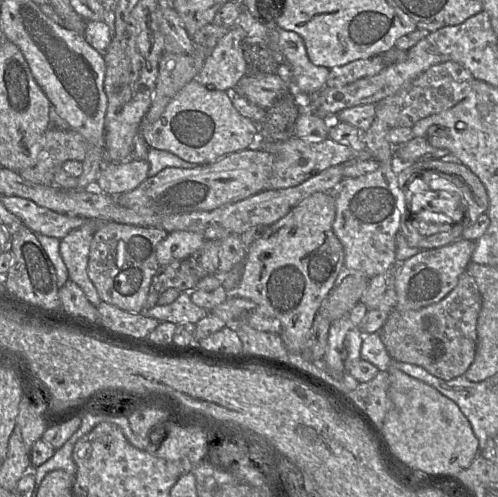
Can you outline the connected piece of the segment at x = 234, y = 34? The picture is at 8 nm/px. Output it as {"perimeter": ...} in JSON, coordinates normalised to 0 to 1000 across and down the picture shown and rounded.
{"perimeter":[[[482,52],[464,54],[434,93],[420,101],[396,161],[424,181],[466,187],[480,161],[498,151],[486,109],[490,76],[492,66]]]}

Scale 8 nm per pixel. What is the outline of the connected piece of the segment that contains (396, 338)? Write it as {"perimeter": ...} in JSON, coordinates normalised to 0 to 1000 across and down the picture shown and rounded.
{"perimeter":[[[930,547],[916,577],[886,606],[839,624],[787,624],[763,664],[765,682],[789,726],[849,738],[894,767],[936,751],[958,700],[958,646],[968,598],[954,561]]]}

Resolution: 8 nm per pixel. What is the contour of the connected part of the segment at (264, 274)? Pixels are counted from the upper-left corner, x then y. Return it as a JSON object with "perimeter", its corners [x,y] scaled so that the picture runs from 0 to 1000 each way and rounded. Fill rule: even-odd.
{"perimeter":[[[635,386],[542,453],[532,471],[496,501],[484,563],[468,594],[460,594],[502,602],[524,620],[526,632],[558,642],[566,656],[560,674],[582,710],[608,710],[622,700],[624,662],[639,622],[697,547],[689,493],[667,461],[673,433],[675,412],[665,390]]]}

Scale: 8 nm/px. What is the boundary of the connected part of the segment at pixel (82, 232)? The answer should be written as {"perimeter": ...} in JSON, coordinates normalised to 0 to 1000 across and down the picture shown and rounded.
{"perimeter":[[[175,441],[163,457],[131,475],[120,485],[118,497],[139,561],[167,584],[175,602],[193,618],[205,604],[177,555],[177,523],[181,493],[195,461],[197,447],[189,441]]]}

